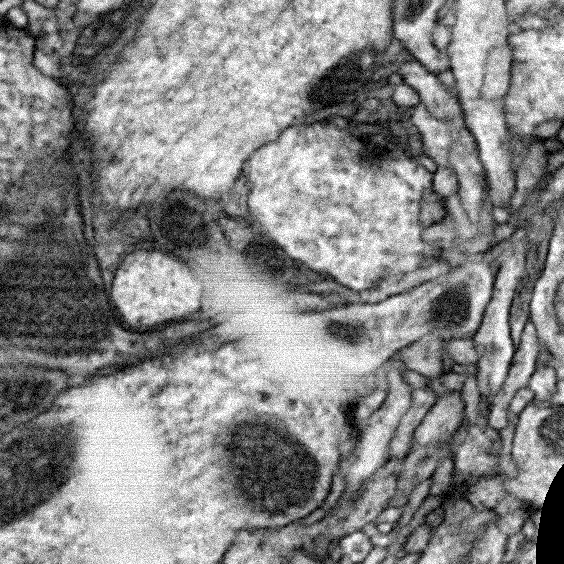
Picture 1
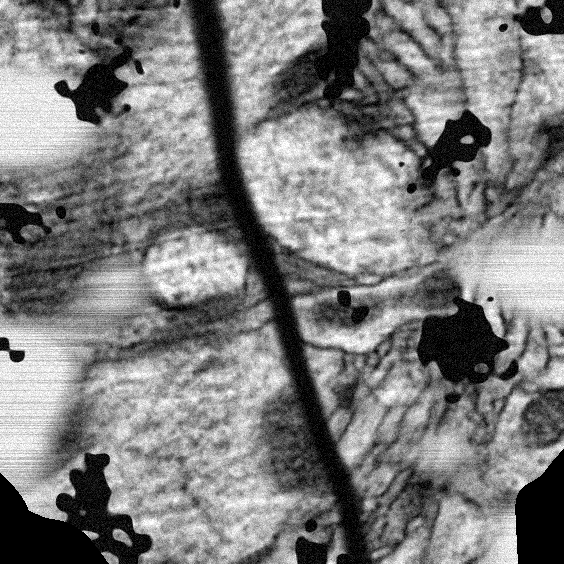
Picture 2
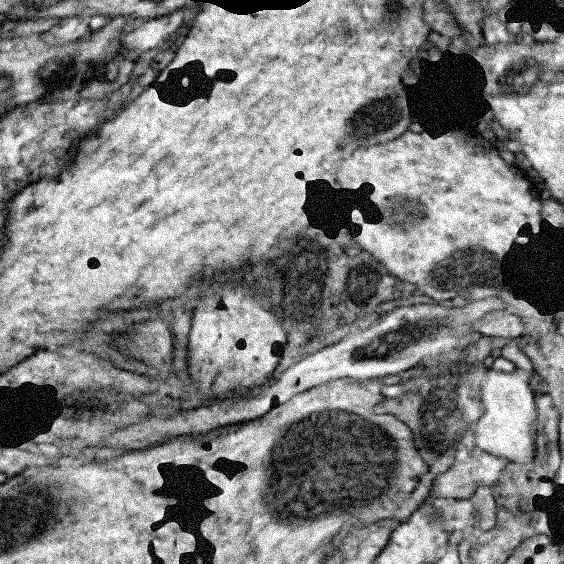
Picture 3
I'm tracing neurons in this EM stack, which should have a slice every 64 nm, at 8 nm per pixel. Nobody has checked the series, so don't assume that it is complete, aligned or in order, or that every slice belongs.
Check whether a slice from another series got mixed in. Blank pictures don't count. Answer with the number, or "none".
none

